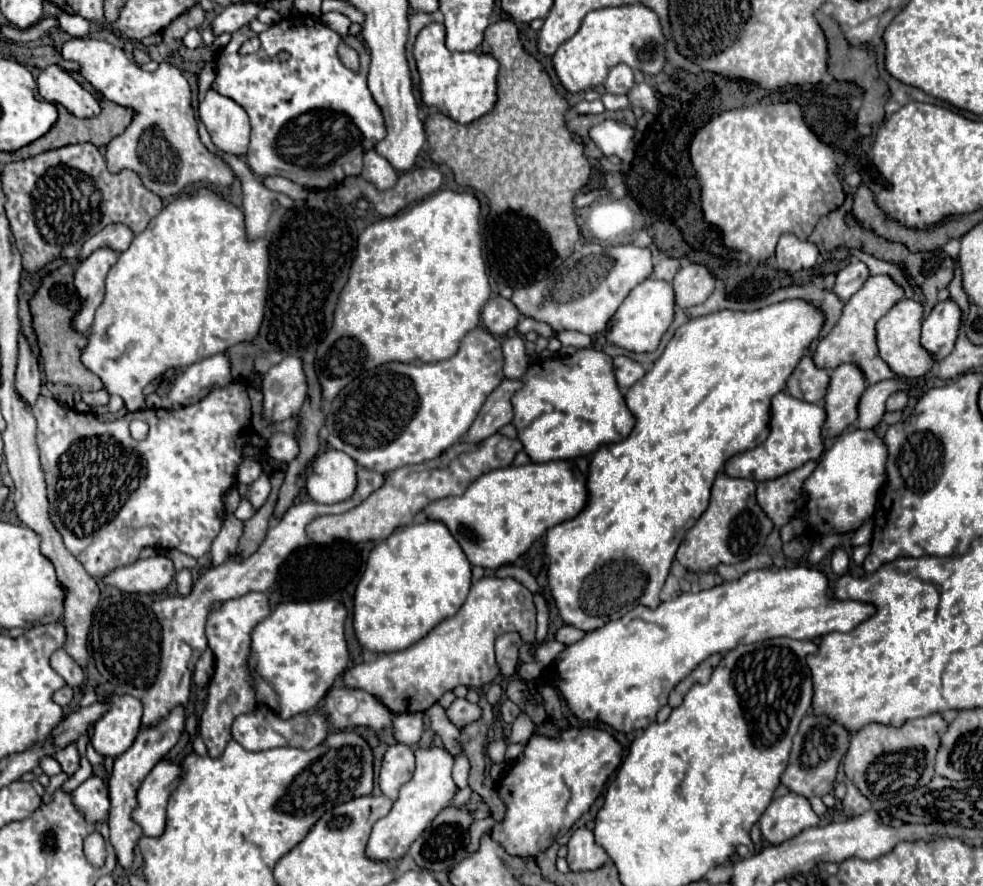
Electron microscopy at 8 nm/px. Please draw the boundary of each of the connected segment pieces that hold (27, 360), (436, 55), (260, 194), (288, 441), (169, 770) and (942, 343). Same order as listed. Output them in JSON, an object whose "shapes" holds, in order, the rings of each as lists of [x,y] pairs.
{"shapes":[[[[19,338],[19,364],[15,374],[15,390],[29,408],[33,408],[35,398],[39,398],[39,390],[41,390],[39,366],[25,338]]],[[[431,22],[415,40],[413,56],[421,76],[421,100],[437,108],[459,124],[469,124],[491,112],[497,100],[499,64],[491,54],[483,52],[451,52],[445,46],[445,26]]],[[[221,154],[219,156],[239,178],[241,192],[243,192],[243,214],[245,214],[245,230],[249,240],[263,238],[267,232],[267,222],[273,212],[273,200],[275,194],[267,190],[249,170],[249,166],[233,154]]],[[[273,434],[267,442],[267,454],[275,460],[283,460],[283,462],[291,462],[295,456],[297,456],[299,448],[297,444],[293,442],[293,436],[289,434]]],[[[159,762],[137,790],[137,808],[131,820],[141,826],[143,836],[155,838],[165,830],[165,806],[169,794],[181,780],[181,766],[173,762]]],[[[953,300],[939,302],[923,322],[921,346],[939,362],[951,354],[961,322],[961,310]]]]}

